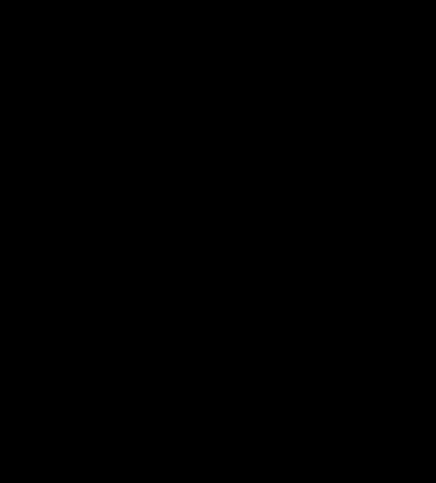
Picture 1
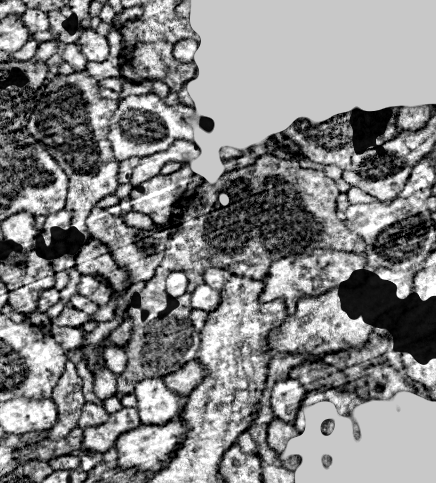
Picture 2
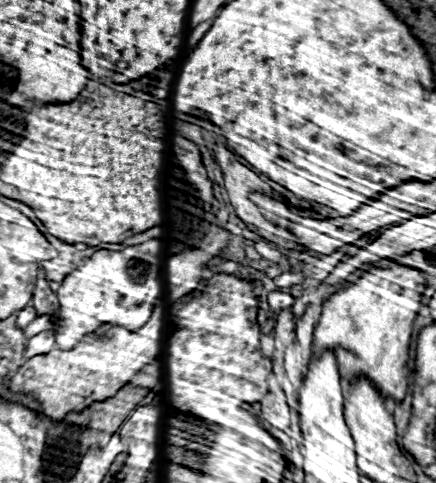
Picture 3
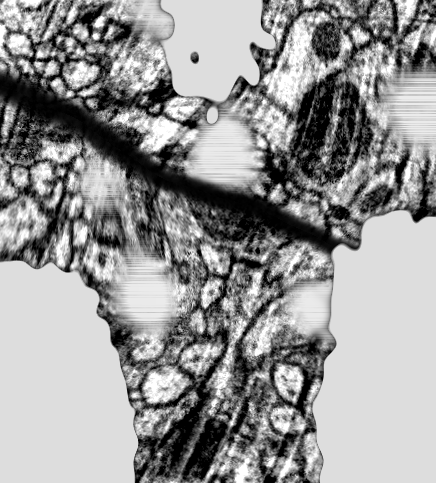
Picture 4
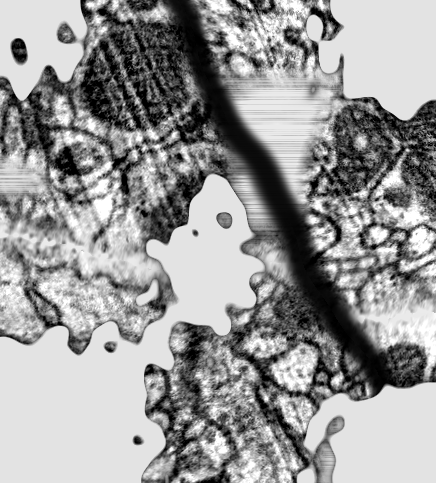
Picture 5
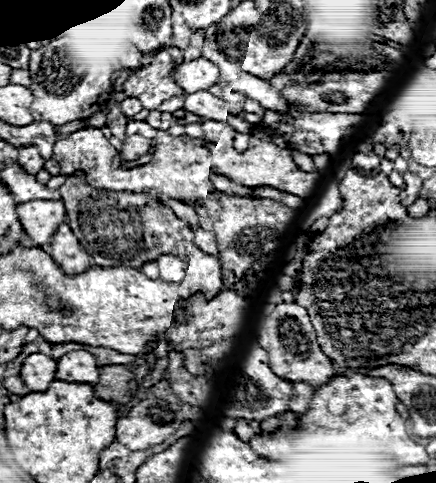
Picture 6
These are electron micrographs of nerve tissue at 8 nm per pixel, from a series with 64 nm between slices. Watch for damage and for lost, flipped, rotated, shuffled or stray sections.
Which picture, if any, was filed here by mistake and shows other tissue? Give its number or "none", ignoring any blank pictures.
3

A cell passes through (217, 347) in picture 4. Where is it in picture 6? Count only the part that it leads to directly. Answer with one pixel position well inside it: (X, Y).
(64, 247)

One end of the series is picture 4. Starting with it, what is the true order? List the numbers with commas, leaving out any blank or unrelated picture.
4, 5, 2, 6

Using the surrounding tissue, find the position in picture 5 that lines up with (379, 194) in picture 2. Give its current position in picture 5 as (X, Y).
(80, 189)

